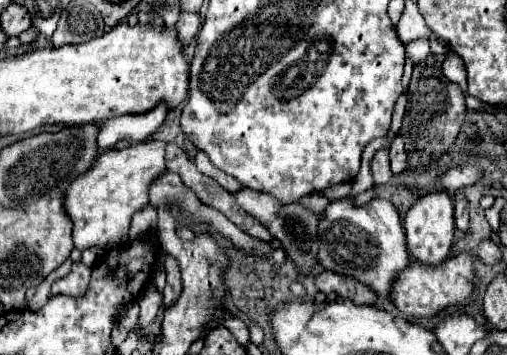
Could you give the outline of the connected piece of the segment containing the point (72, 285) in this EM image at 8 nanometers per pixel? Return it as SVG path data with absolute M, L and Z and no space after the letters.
M76 261L70 269L70 273L62 279L56 279L52 283L52 295L84 295L86 287L90 283L90 267Z

